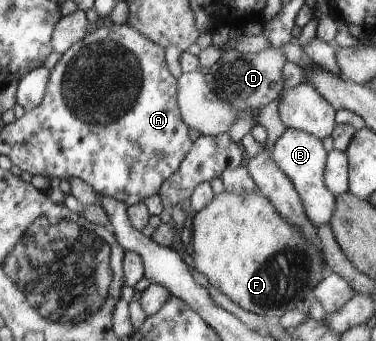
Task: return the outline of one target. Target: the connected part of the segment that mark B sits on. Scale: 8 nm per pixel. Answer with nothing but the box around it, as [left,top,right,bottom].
[271,128,338,228]

